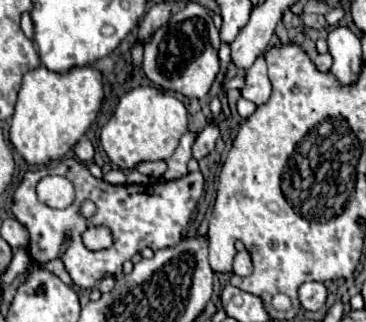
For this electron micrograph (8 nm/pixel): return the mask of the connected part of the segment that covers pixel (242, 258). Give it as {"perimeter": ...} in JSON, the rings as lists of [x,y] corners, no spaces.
{"perimeter":[[[246,251],[238,253],[234,257],[234,267],[232,267],[232,273],[240,275],[240,277],[246,277],[252,273],[252,261],[250,261],[250,255]]]}

